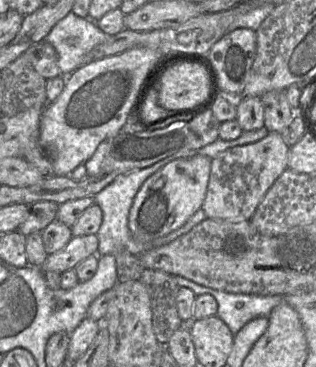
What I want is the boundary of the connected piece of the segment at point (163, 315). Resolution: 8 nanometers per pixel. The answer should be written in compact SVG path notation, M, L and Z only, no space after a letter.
M147 269L141 273L142 282L150 295L153 331L158 342L167 345L172 334L186 324L178 315L176 294L179 285L174 275L161 270Z

